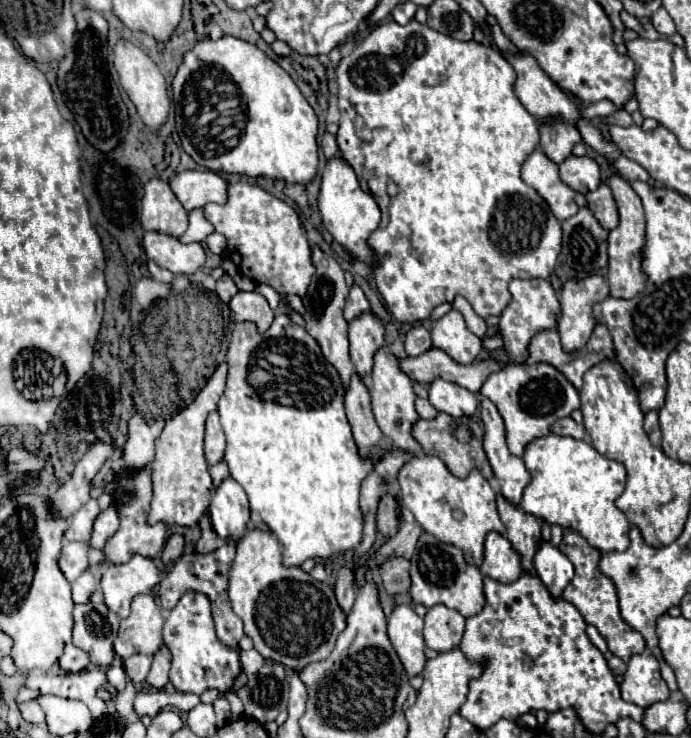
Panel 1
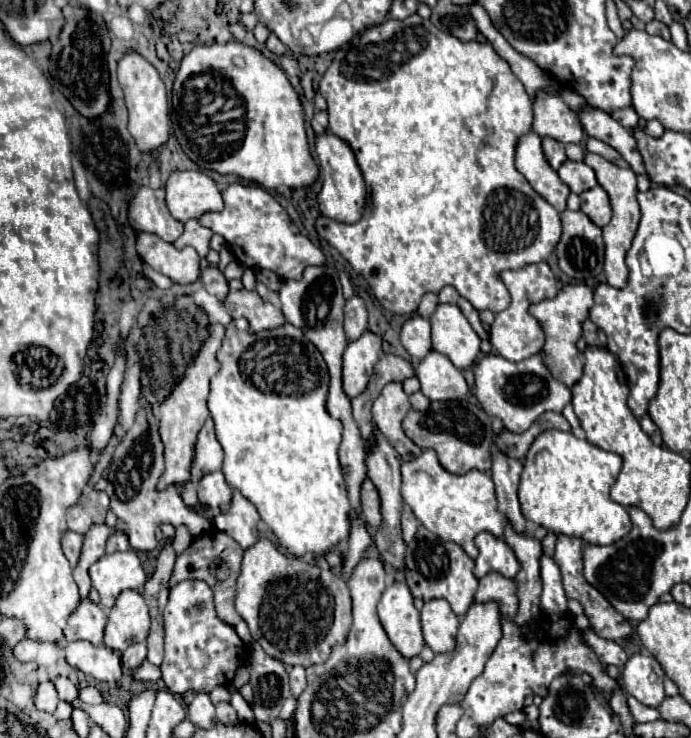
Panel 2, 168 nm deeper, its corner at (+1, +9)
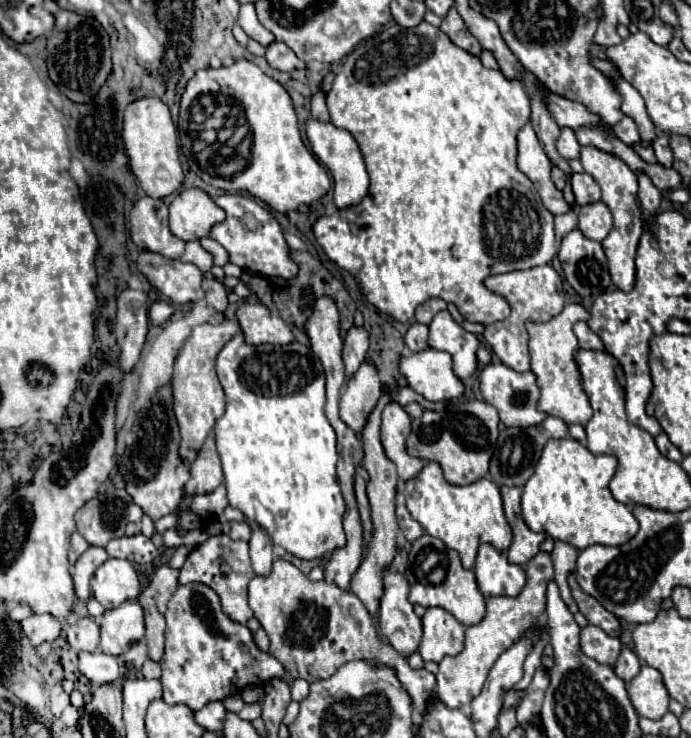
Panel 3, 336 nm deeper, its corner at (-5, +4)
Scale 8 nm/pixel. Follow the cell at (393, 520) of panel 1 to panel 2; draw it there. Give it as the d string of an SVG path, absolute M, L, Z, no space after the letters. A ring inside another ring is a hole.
M368 478L362 482L360 498L362 498L362 516L364 516L364 520L372 528L378 528L380 520L382 520L382 516L380 516L380 496L378 496L376 488L372 486L372 482Z

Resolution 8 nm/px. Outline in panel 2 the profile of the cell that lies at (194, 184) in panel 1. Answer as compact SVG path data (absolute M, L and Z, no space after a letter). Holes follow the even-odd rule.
M172 172L166 182L166 206L178 222L224 208L218 186L204 172Z

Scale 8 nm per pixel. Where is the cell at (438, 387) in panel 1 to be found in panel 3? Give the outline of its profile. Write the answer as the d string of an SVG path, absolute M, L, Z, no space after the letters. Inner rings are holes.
M426 349L420 353L408 353L400 359L400 371L408 379L408 385L428 401L456 401L464 395L464 385L452 371L452 357L444 351Z

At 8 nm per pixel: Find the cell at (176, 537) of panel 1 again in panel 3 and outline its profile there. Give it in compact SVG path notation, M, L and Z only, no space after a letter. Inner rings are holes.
M160 565L154 573L152 583L142 591L140 605L146 617L146 643L152 661L160 661L164 655L164 613L166 605L178 589L178 569L170 565Z

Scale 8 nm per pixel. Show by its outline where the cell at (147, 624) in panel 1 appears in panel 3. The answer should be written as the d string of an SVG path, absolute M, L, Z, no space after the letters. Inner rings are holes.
M138 601L122 603L106 611L100 621L100 649L106 655L124 655L134 643L144 637L144 611Z

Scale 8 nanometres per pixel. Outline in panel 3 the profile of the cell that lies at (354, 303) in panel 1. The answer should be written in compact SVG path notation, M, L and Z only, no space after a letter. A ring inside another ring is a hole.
M352 325L344 337L344 353L342 353L348 377L352 377L356 373L356 369L360 367L360 363L366 359L368 345L370 345L368 331L364 327Z

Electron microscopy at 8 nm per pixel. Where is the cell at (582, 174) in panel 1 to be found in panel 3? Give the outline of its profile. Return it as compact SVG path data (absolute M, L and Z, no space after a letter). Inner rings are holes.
M572 173L570 183L576 197L576 205L588 205L600 201L600 187L588 173Z

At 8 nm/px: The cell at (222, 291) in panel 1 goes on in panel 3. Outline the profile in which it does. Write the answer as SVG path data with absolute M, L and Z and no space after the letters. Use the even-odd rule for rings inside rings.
M206 275L202 281L202 289L206 293L206 301L216 309L216 311L224 311L228 307L228 297L226 297L226 287L222 285L222 281L218 281L212 275Z

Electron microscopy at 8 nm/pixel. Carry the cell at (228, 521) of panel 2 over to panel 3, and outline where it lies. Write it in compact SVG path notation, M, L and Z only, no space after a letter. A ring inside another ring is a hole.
M262 527L252 529L252 537L250 537L250 559L252 559L252 567L258 575L268 575L268 571L272 569L272 541L268 537L268 533Z

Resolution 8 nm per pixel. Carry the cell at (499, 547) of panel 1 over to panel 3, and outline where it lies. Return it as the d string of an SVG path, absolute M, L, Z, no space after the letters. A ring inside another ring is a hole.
M490 543L480 545L474 573L484 597L516 597L526 585L526 571L520 565L510 563L508 557Z

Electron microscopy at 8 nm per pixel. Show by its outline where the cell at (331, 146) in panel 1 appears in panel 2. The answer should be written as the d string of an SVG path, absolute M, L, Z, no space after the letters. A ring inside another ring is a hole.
M316 110L314 118L312 118L312 128L314 128L316 134L326 132L326 128L328 128L328 114L324 110Z

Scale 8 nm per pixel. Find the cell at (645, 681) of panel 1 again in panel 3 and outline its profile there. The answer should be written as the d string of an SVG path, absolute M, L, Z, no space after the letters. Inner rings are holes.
M642 665L636 679L628 685L628 695L640 717L660 719L668 713L670 695L664 687L660 671L654 667Z

